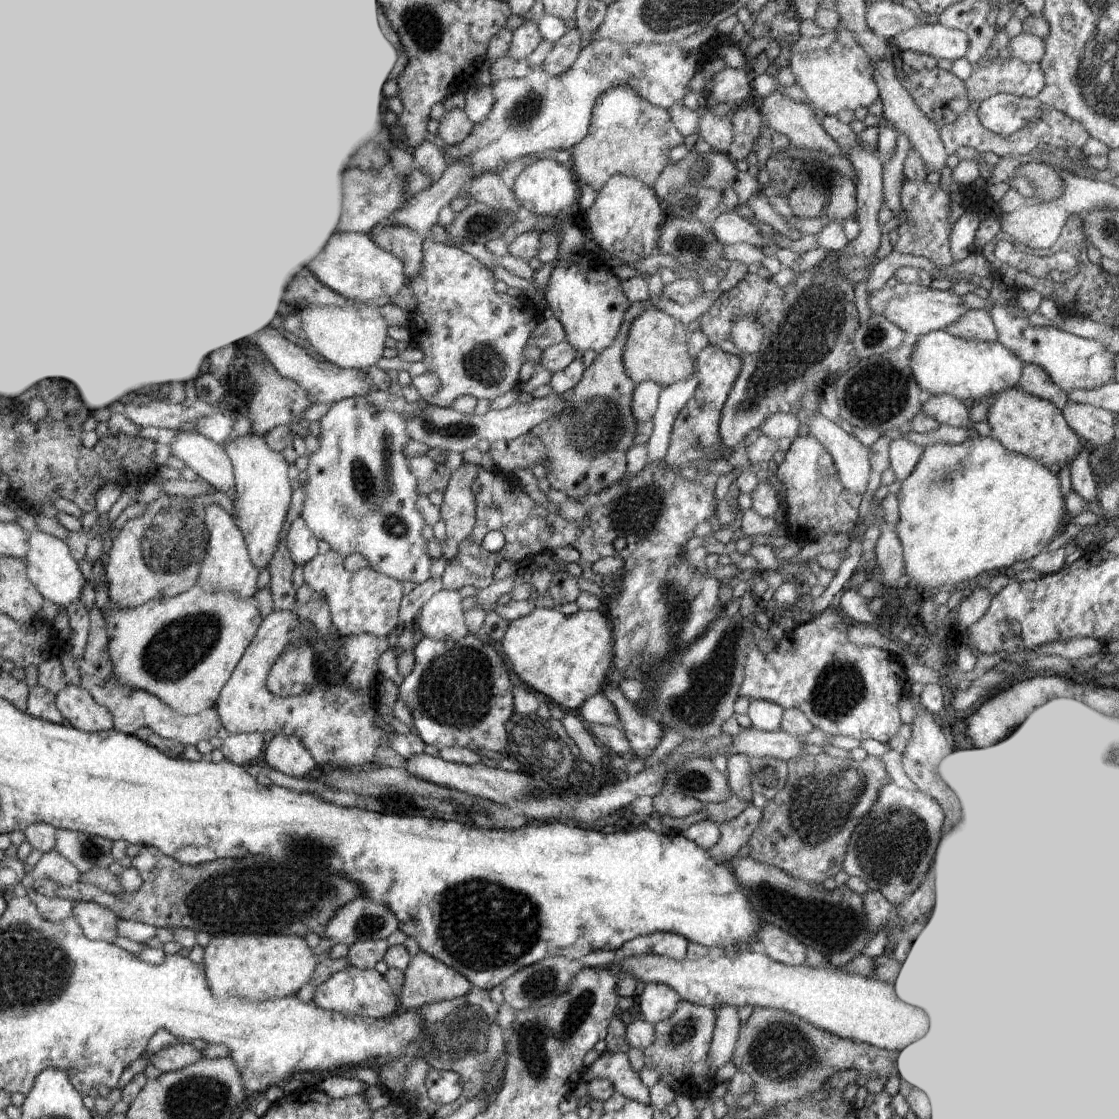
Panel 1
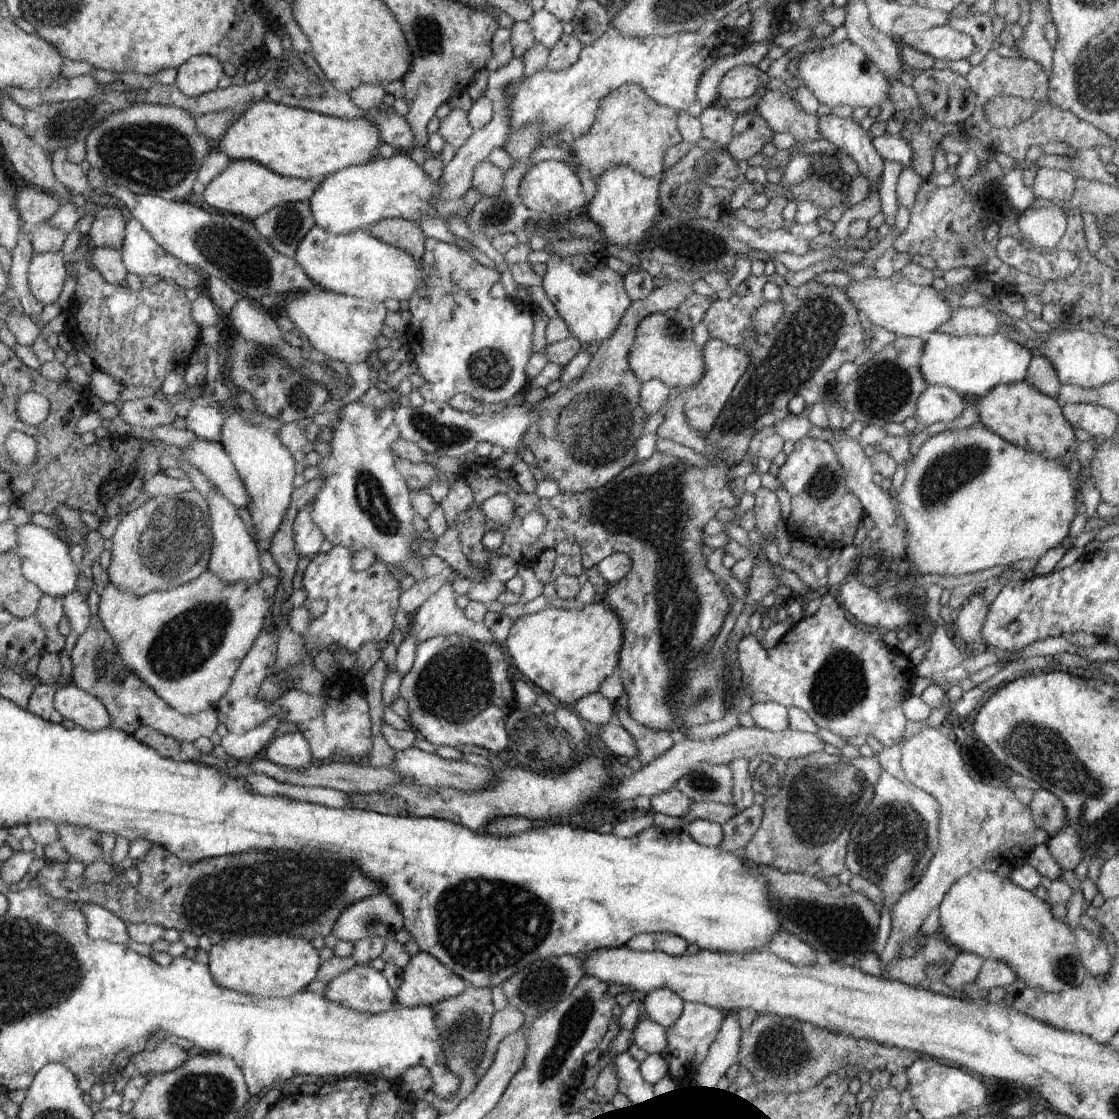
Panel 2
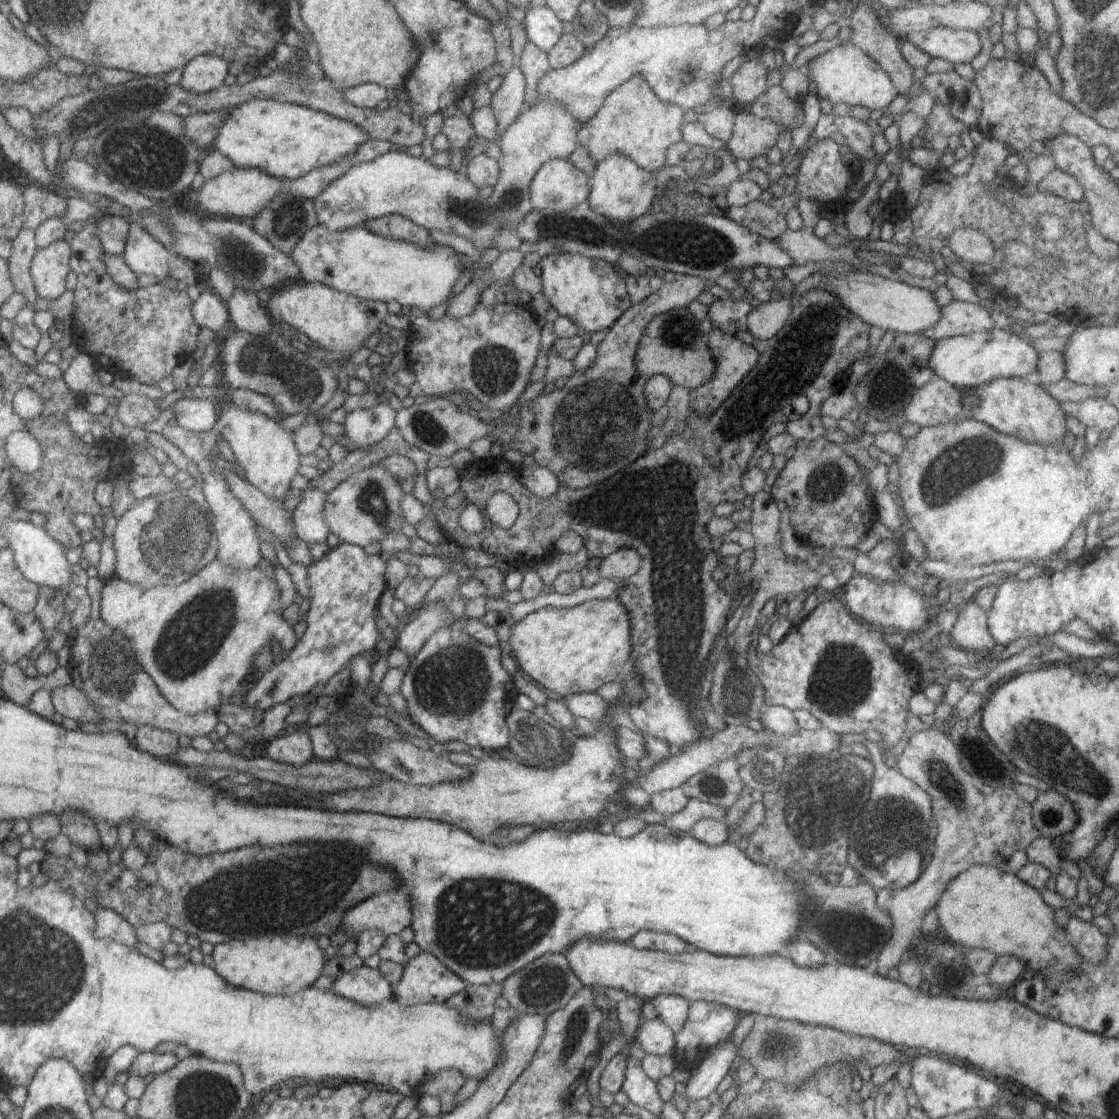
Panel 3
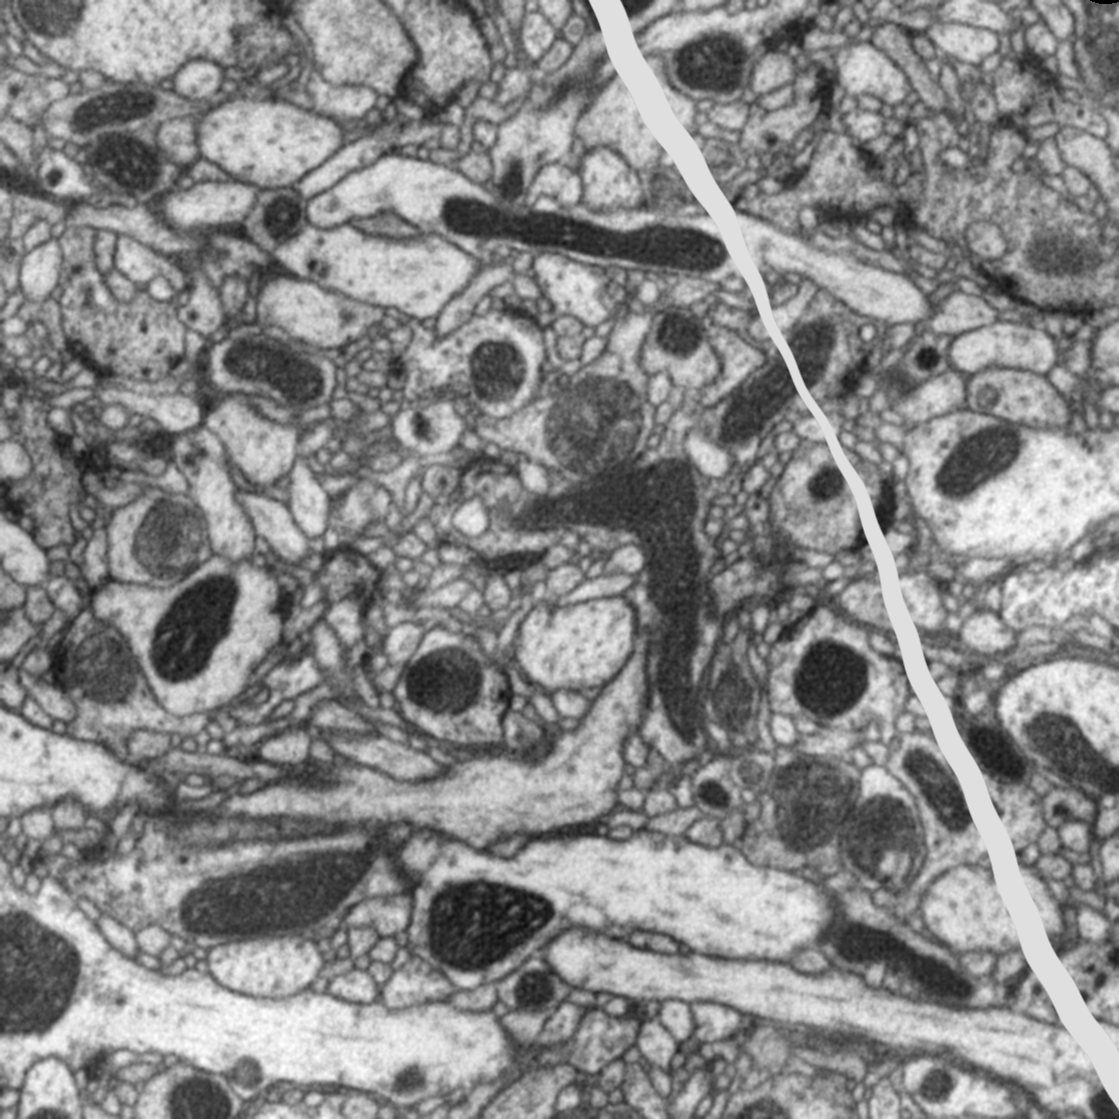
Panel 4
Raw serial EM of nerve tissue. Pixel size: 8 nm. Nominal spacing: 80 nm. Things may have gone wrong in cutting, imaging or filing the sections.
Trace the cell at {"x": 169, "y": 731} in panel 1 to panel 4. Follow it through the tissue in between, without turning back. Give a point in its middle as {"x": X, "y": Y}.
{"x": 94, "y": 664}

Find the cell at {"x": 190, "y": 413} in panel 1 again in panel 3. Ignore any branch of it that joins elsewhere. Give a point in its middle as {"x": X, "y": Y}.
{"x": 134, "y": 411}

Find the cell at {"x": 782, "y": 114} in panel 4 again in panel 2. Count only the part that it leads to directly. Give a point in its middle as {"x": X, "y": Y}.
{"x": 751, "y": 132}

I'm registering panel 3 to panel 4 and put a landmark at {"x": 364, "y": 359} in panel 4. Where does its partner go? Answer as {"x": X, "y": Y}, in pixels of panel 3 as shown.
{"x": 370, "y": 356}

